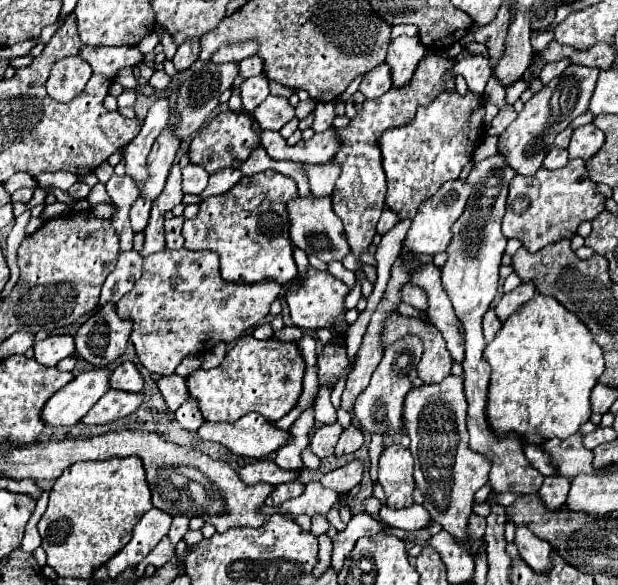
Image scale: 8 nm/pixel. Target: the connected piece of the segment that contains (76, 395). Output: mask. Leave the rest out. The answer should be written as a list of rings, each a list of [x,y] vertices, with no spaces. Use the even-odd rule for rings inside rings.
[[[92,369],[74,377],[44,403],[40,411],[42,423],[52,427],[70,427],[78,423],[92,409],[98,397],[110,389],[108,377],[108,369]]]

